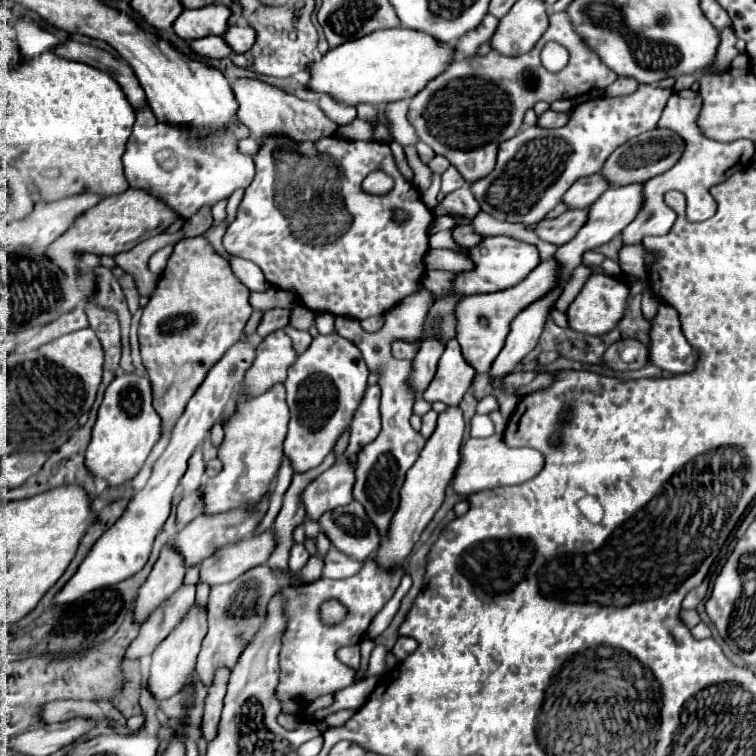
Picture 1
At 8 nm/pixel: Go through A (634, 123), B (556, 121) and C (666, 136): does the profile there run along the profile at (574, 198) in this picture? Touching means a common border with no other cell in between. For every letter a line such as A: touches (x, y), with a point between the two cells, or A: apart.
A: touches (576, 181)
B: apart
C: touches (605, 178)

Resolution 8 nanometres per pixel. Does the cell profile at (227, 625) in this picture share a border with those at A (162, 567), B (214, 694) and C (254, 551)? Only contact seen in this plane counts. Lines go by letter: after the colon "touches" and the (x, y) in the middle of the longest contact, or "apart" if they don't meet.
A: apart
B: touches (215, 672)
C: touches (239, 576)

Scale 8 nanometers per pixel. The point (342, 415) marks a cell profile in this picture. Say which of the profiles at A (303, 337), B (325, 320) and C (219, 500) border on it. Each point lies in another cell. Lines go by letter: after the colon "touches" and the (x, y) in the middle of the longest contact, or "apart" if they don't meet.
A: touches (307, 346)
B: touches (327, 334)
C: touches (288, 421)

